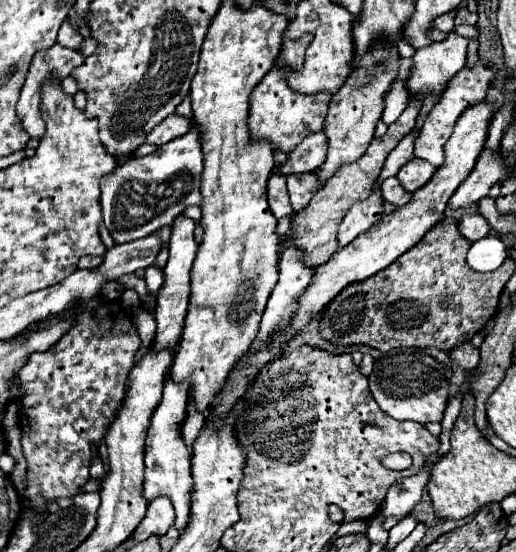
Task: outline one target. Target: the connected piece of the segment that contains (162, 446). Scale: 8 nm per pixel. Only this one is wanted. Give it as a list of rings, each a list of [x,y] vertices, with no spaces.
[[[165,380],[163,398],[151,416],[151,426],[145,438],[145,480],[143,480],[143,498],[151,500],[159,494],[167,494],[175,506],[175,528],[185,532],[187,522],[191,518],[191,494],[193,494],[193,478],[191,478],[191,454],[181,440],[181,428],[175,428],[179,420],[183,420],[183,412],[187,412],[187,388],[183,384],[171,384]]]

